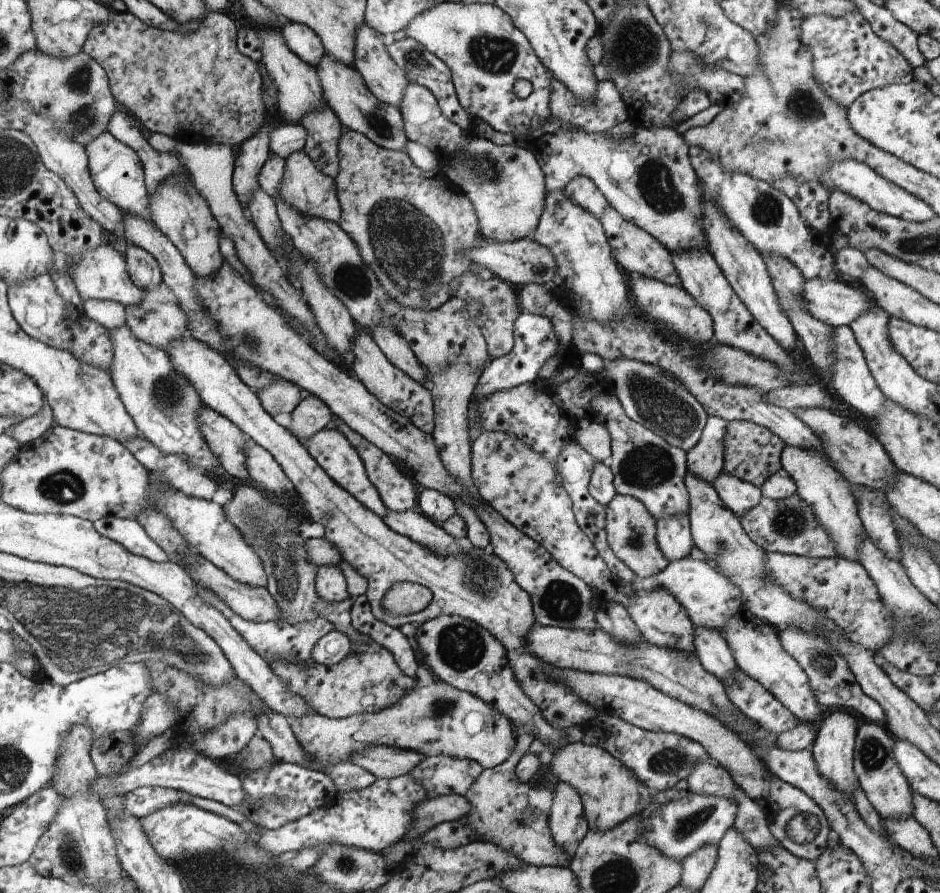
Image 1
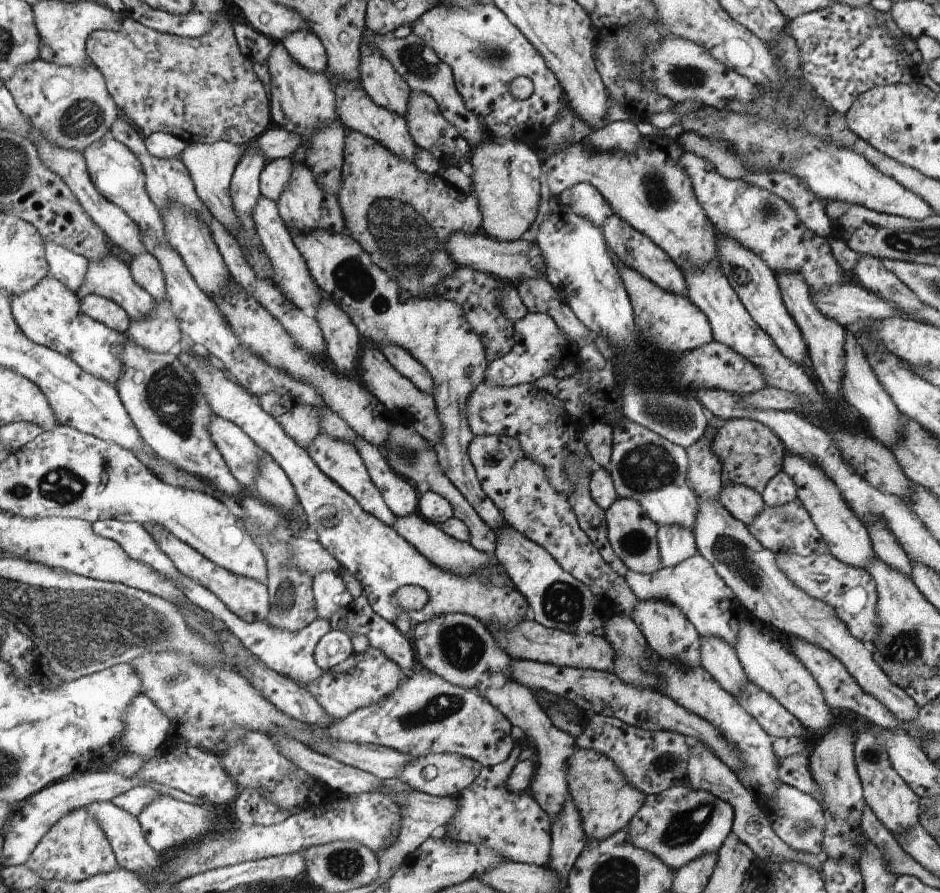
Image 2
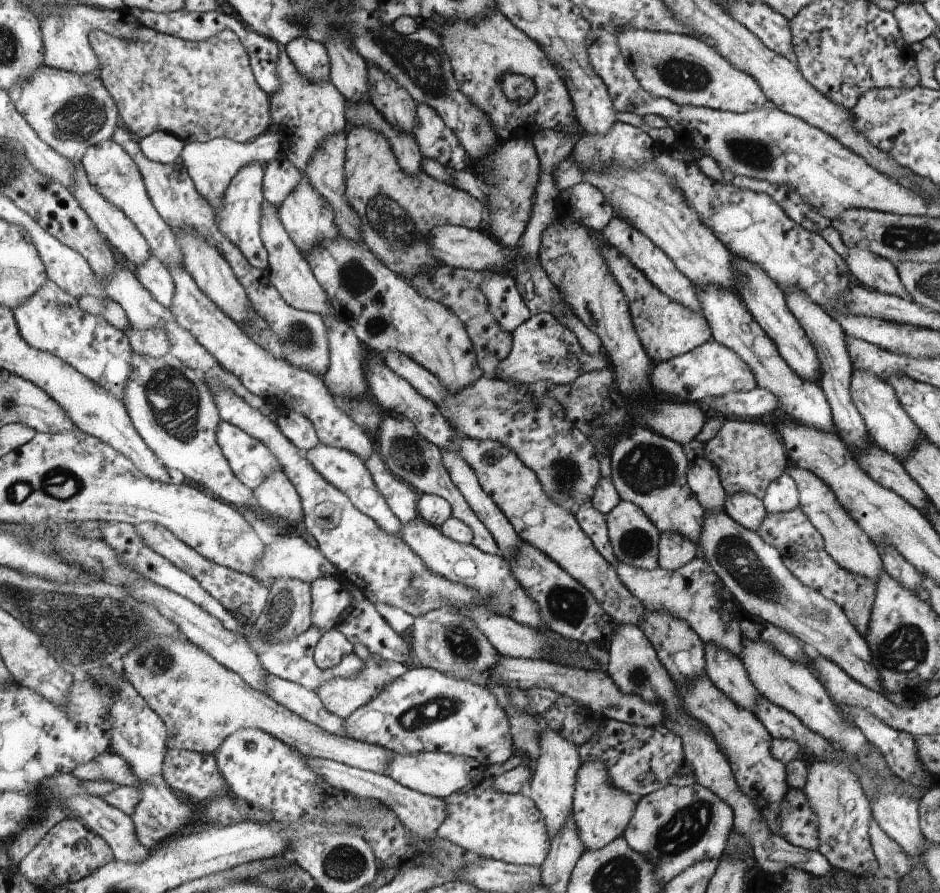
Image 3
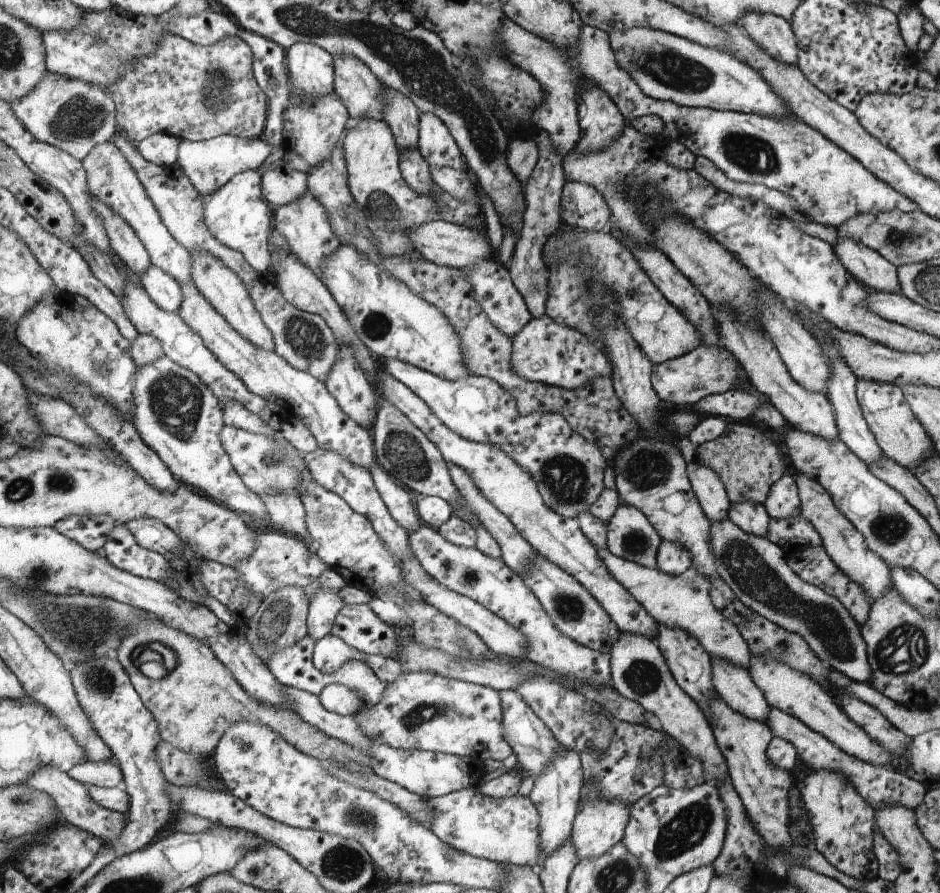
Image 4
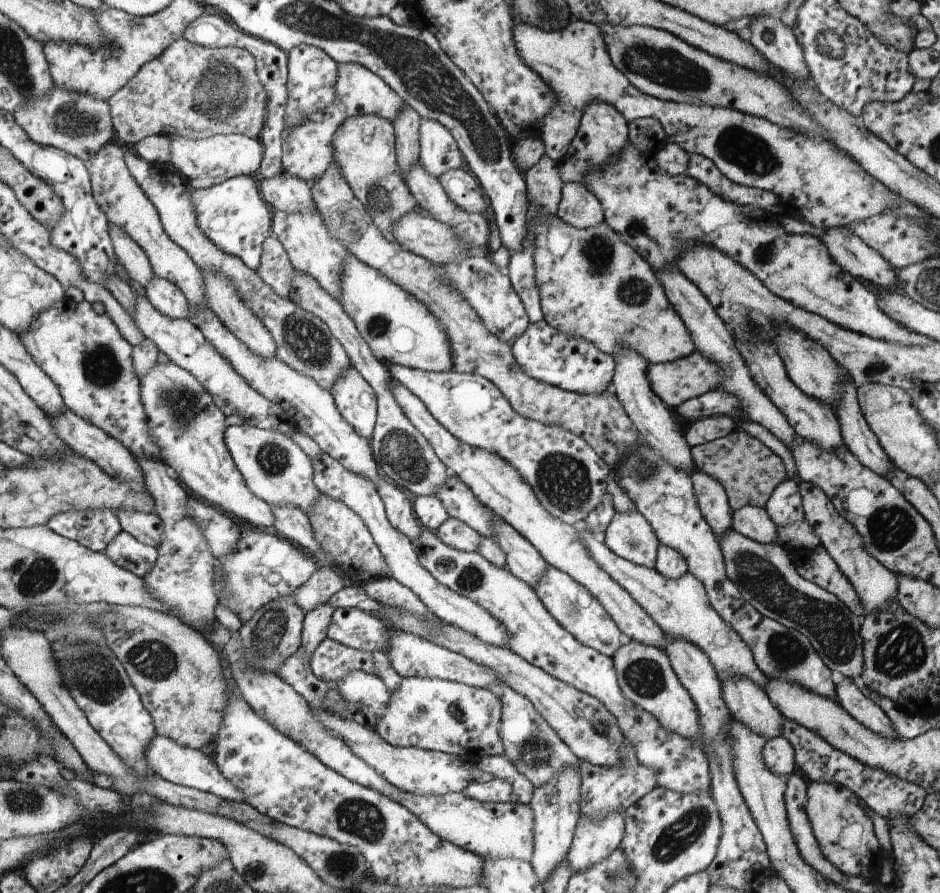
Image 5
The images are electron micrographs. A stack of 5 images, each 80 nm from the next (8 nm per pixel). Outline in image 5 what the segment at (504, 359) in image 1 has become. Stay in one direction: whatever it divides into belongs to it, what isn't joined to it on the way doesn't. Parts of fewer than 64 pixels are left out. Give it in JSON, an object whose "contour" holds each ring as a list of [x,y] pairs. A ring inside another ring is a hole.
{"contour":[[[544,318],[529,327],[512,342],[513,355],[518,366],[529,377],[557,386],[566,391],[585,394],[600,394],[612,389],[613,374],[616,367],[614,356],[602,352],[595,344],[585,338],[558,332]]]}

